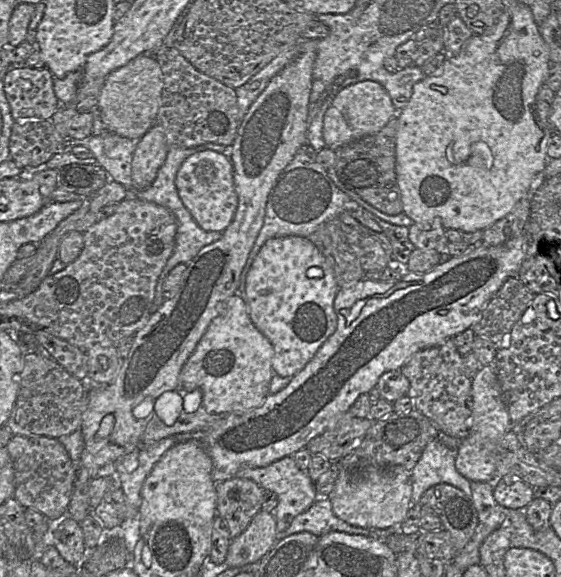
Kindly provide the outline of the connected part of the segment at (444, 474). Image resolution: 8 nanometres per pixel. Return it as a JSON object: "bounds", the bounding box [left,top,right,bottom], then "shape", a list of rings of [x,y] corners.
{"bounds":[410,438,471,504],"shape":[[[438,438],[432,439],[426,445],[410,472],[412,504],[418,504],[424,492],[439,483],[456,486],[471,497],[470,480],[456,469],[456,454],[457,450],[448,448]]]}

